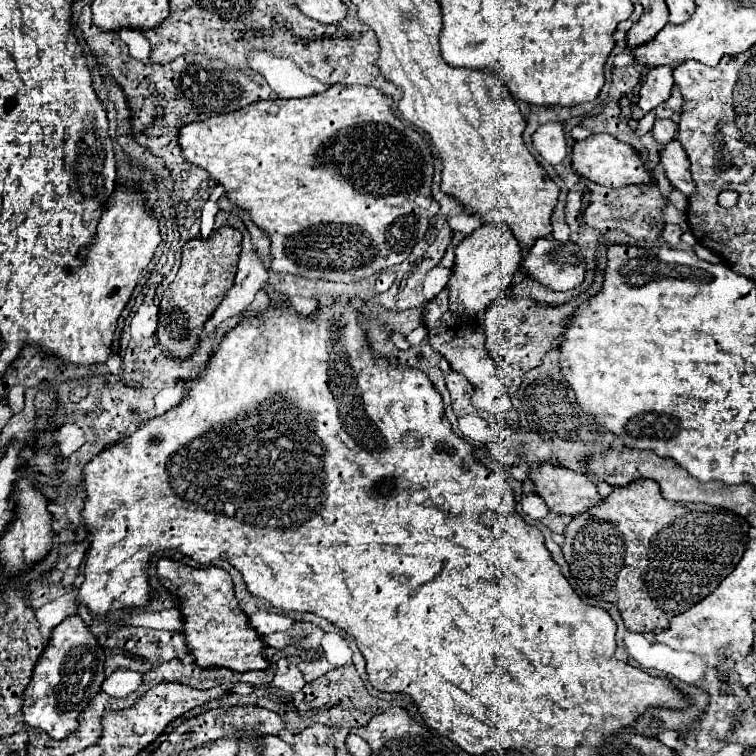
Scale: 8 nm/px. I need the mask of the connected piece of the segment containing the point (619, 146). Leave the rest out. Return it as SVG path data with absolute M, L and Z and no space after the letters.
M591 134L589 138L575 142L571 164L577 170L577 174L581 174L587 180L593 180L597 184L611 186L611 188L621 188L627 184L649 184L653 180L651 172L645 168L639 152L633 146L619 142L617 138L613 138L609 134Z

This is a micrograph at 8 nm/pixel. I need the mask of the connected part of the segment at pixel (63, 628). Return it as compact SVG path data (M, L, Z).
M81 616L65 618L51 634L39 662L33 668L29 686L23 700L23 722L33 728L41 728L53 740L65 740L79 728L79 714L101 690L105 654L97 638L91 634Z

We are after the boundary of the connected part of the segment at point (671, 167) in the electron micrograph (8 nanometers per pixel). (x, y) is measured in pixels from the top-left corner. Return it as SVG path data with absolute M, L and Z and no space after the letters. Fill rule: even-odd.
M677 140L669 142L663 152L661 152L661 164L665 168L665 176L669 178L669 182L683 192L685 196L691 196L695 192L695 184L689 172L689 160L685 150L681 148L681 144Z

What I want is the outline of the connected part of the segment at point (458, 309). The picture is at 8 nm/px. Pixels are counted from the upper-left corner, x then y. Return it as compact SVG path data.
M483 224L455 248L453 274L447 284L449 310L453 314L473 318L477 312L487 310L497 296L503 296L513 280L515 270L523 260L523 250L509 228L503 224Z

